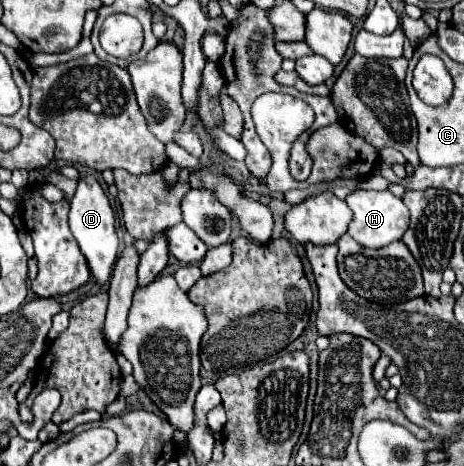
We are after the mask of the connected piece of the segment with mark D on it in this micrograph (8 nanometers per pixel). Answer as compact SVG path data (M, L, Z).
M92 174L78 178L76 194L70 200L70 230L76 238L82 254L86 256L90 272L96 278L96 282L104 284L106 280L110 280L112 268L118 258L118 236L114 230L114 212L112 212L110 200L108 200L102 184Z

